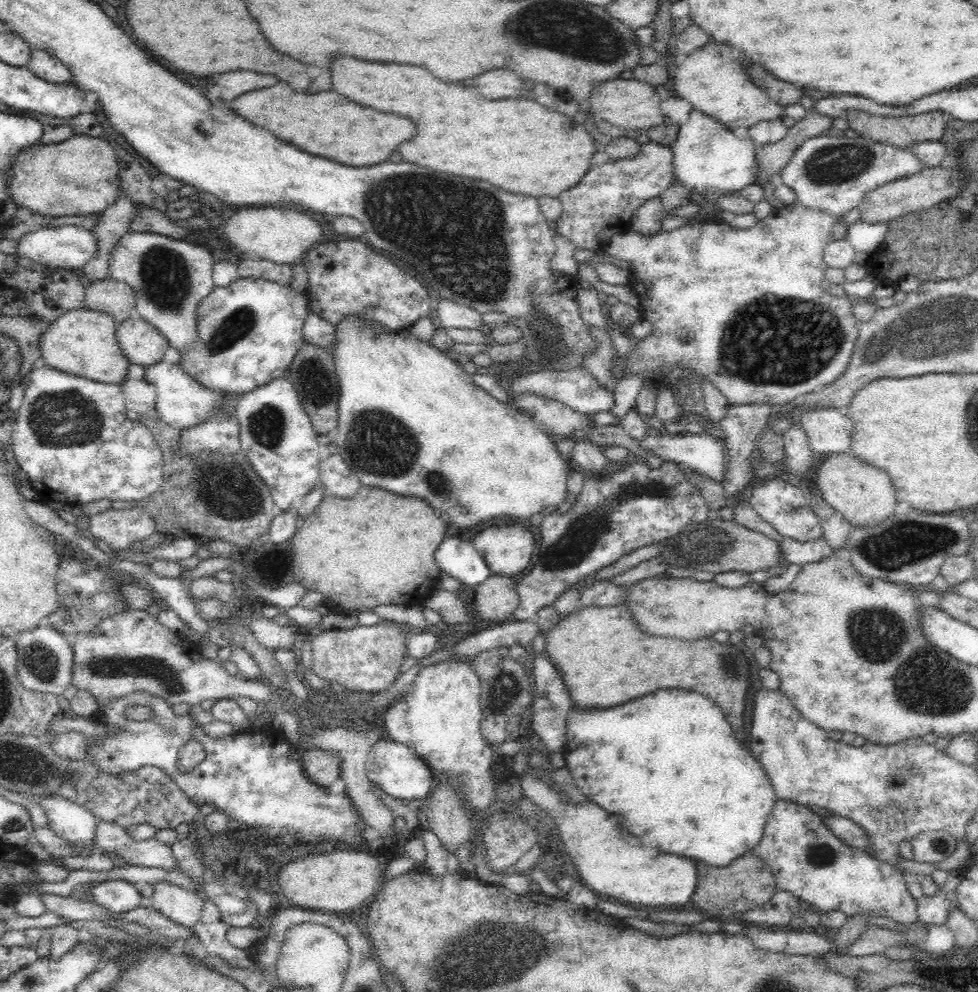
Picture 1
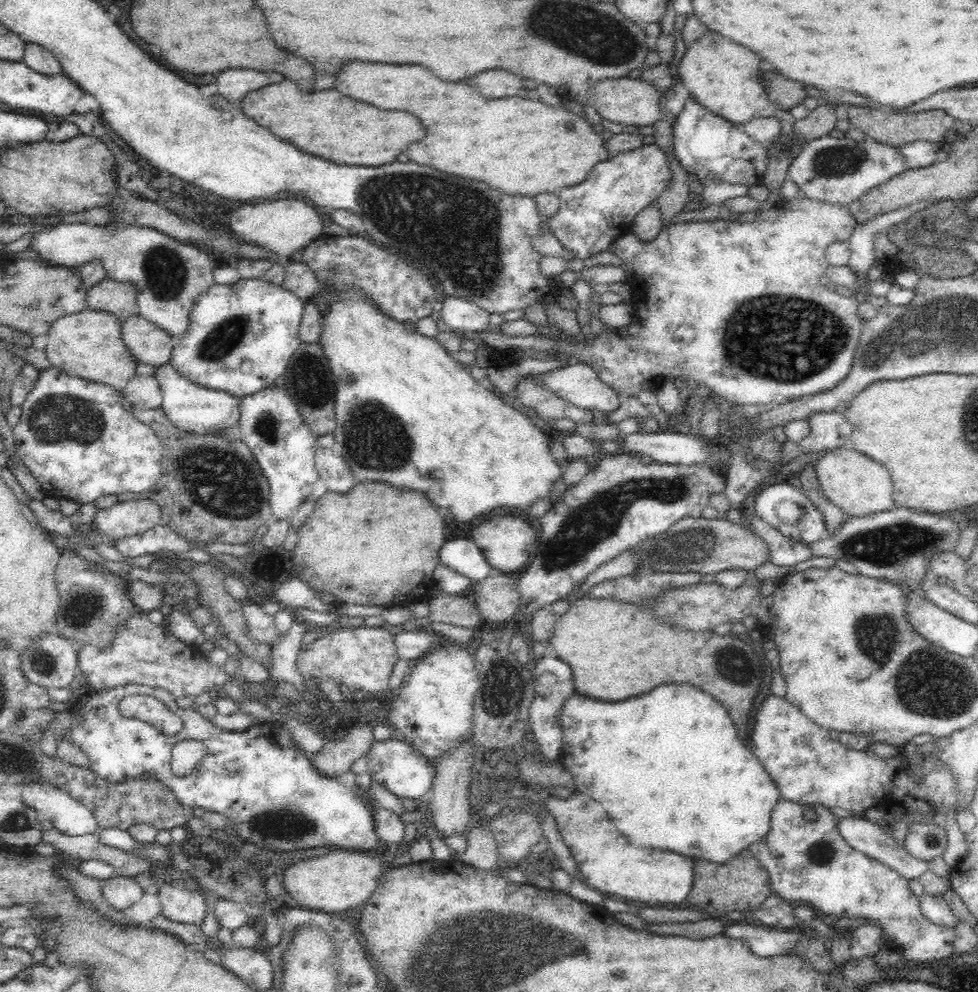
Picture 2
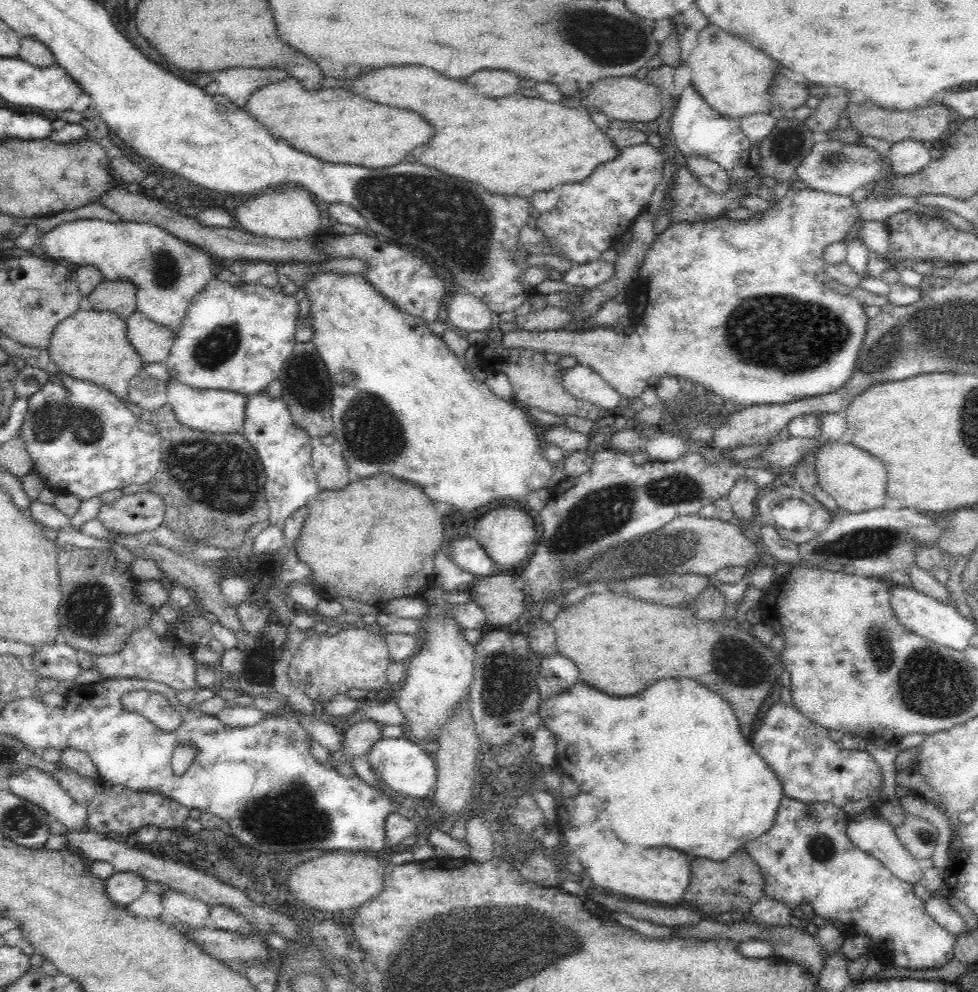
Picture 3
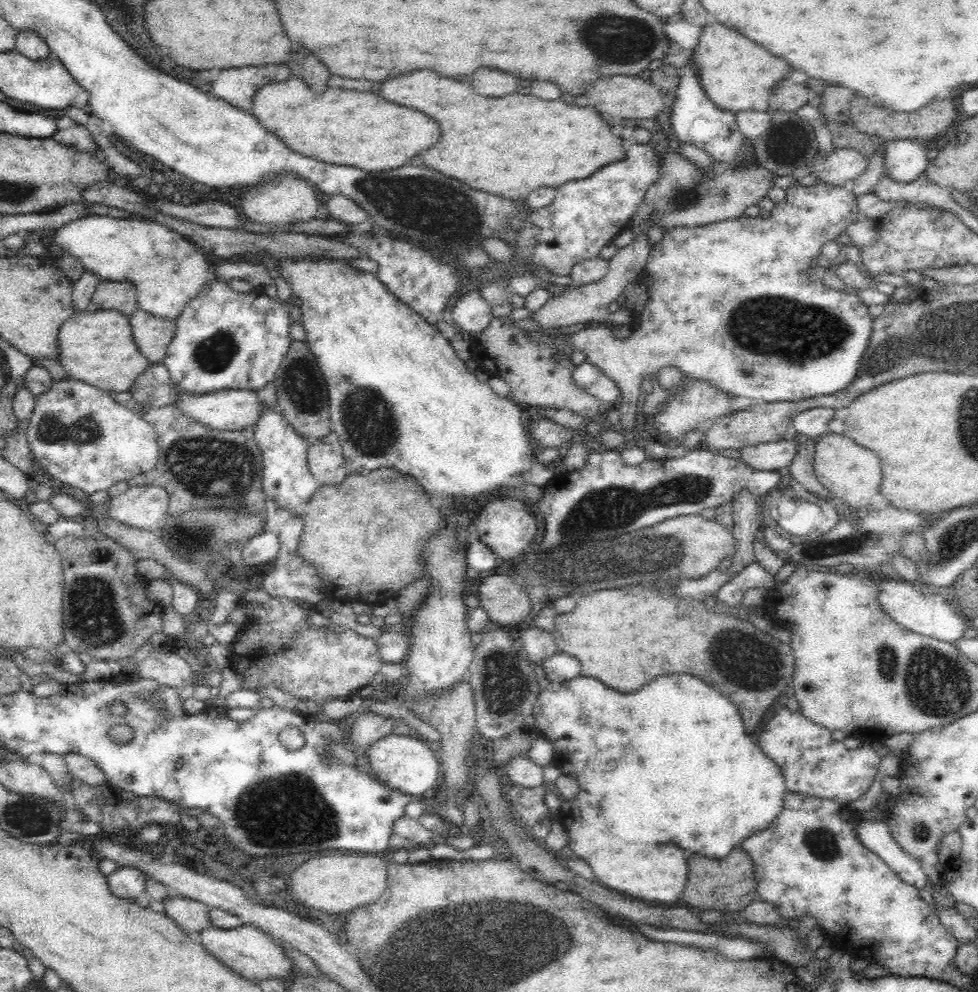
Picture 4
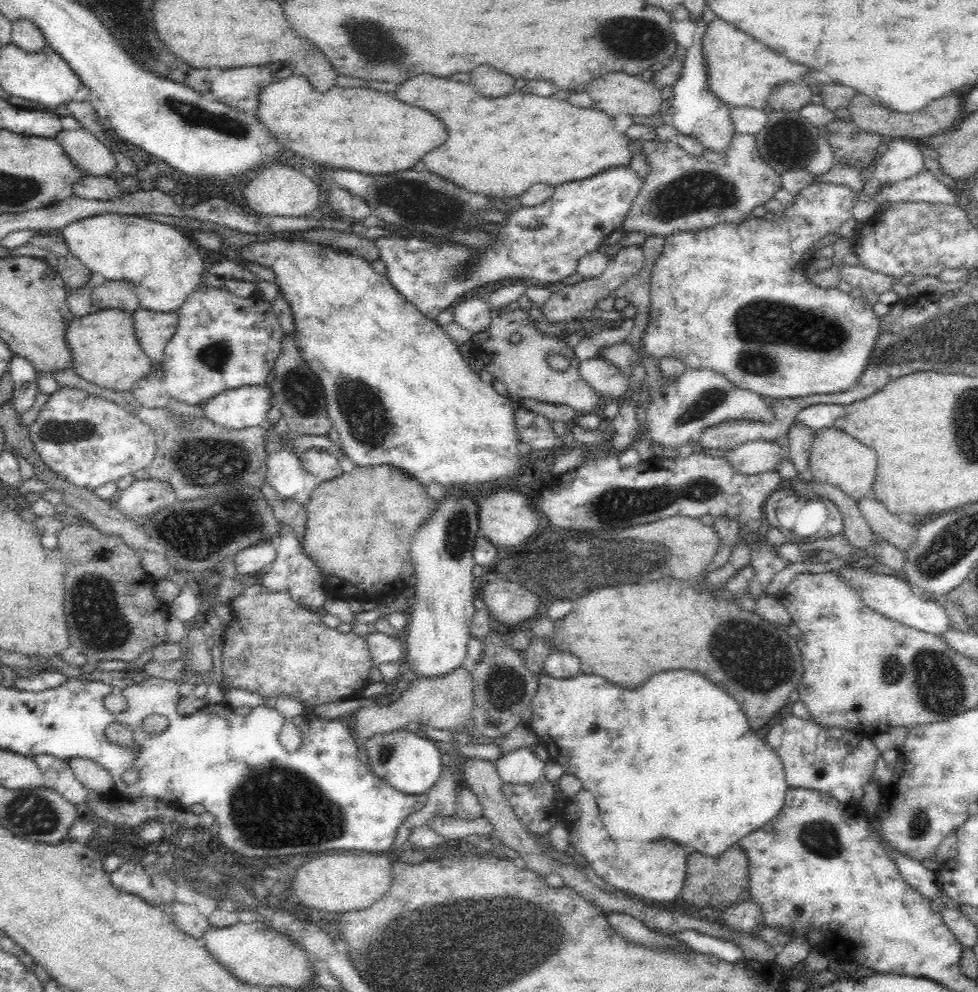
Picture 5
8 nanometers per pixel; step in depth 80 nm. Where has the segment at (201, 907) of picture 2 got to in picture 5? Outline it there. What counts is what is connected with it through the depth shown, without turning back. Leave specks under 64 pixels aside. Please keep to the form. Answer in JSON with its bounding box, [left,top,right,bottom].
[167,901,210,940]

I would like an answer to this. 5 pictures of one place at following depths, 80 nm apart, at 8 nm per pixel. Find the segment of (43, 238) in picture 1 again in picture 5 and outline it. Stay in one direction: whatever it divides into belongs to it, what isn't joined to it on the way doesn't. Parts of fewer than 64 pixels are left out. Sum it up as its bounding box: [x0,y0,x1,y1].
[60,214,204,312]

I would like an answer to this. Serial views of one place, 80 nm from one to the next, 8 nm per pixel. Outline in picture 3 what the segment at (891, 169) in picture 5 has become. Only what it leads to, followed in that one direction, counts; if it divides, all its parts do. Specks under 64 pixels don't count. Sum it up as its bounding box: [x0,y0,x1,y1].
[890,141,931,174]

